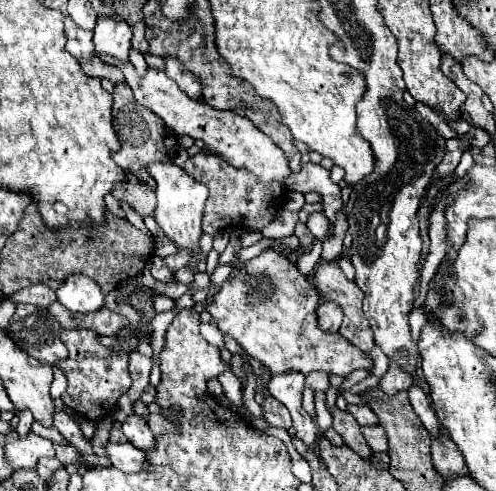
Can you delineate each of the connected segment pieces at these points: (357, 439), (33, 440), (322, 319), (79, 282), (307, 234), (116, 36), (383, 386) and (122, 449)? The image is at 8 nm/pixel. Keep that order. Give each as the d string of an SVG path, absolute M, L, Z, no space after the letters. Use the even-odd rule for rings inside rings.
M333 409L333 429L345 439L345 443L355 449L363 459L373 459L373 451L371 447L367 445L363 433L361 433L361 427L359 423L355 421L355 417L351 417L349 413L345 411L339 411L339 409Z
M35 433L27 435L27 439L17 439L5 447L7 465L13 471L35 469L41 457L55 457L55 449L49 439L43 439Z
M325 301L325 303L319 305L317 313L319 313L319 327L323 327L327 331L337 331L341 327L343 309L337 303Z
M71 275L57 289L57 299L73 313L93 313L103 307L103 293L95 281L85 279L85 275Z
M297 223L295 227L295 235L299 237L299 251L307 251L317 239L311 235L311 231L307 229L305 223Z
M97 17L95 51L110 55L122 61L129 61L131 49L131 29L123 17Z
M395 363L389 365L389 371L379 381L379 389L385 395L397 395L401 391L409 391L411 385L413 385L411 375L403 375L403 371L399 371L399 367L395 367Z
M107 443L105 449L113 467L119 471L125 471L125 473L151 471L151 463L147 461L147 455L137 447L133 447L131 443Z

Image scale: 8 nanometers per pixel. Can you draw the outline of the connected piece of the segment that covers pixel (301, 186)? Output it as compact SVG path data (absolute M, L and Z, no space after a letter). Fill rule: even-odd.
M305 163L303 169L291 177L293 183L293 191L315 191L323 197L323 205L325 205L325 217L335 223L337 213L343 213L343 201L339 195L339 185L333 183L329 179L329 171L323 169L321 165L315 163Z

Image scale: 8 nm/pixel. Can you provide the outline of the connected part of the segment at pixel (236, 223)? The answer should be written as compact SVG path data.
M203 151L195 157L189 157L183 165L183 171L187 171L187 175L207 185L209 189L209 199L207 199L205 217L203 217L203 231L209 235L215 235L217 231L227 231L233 227L261 231L265 225L269 225L275 219L275 215L283 207L285 189L279 183L259 183L255 175L251 175L251 171L235 169L223 159L215 159L213 155L205 155Z

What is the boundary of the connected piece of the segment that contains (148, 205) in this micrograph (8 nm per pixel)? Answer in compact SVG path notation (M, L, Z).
M125 171L125 175L127 175L127 183L123 183L123 187L119 187L119 191L115 191L113 197L127 203L141 217L153 217L157 207L155 193L149 187L143 187L129 171Z

